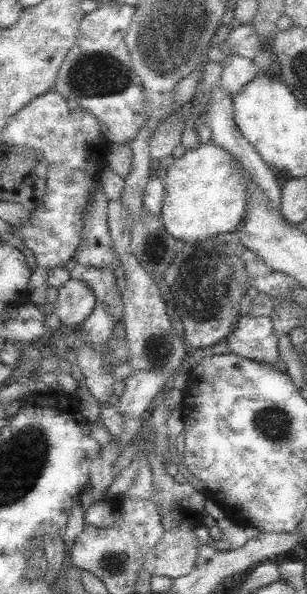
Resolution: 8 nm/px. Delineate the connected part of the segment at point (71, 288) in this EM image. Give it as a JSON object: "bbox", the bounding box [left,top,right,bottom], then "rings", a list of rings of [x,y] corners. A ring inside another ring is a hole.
{"bbox":[53,279,97,327],"rings":[[[69,279],[59,289],[57,305],[53,311],[59,315],[63,327],[71,327],[71,325],[81,325],[93,313],[95,305],[97,297],[87,283]]]}

